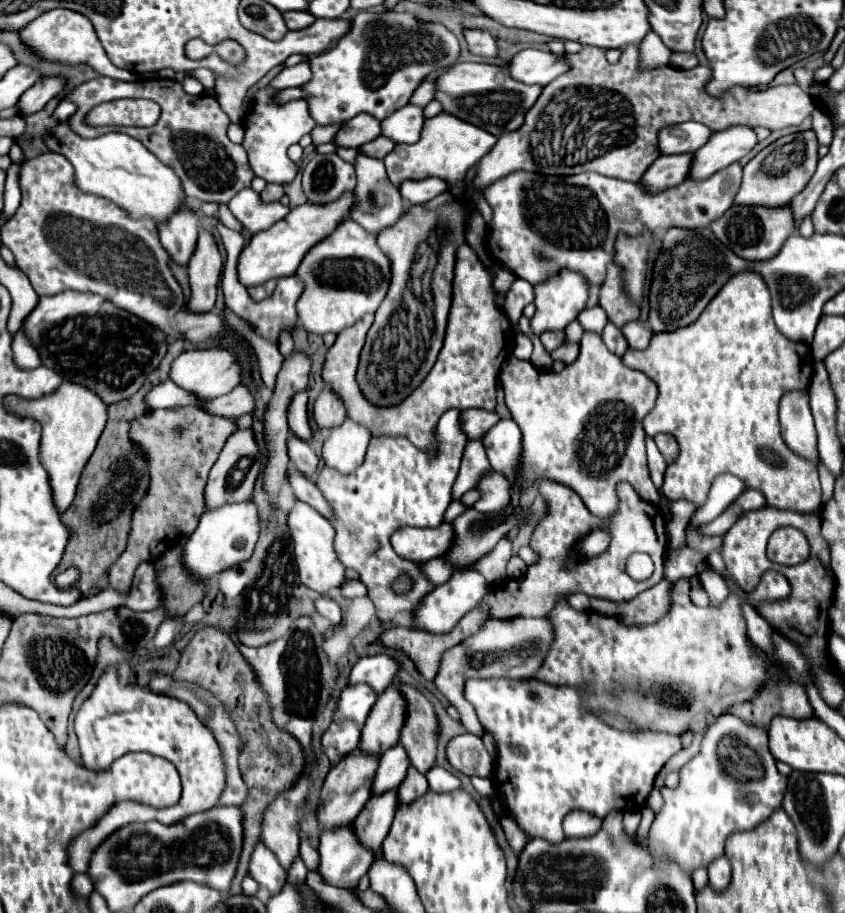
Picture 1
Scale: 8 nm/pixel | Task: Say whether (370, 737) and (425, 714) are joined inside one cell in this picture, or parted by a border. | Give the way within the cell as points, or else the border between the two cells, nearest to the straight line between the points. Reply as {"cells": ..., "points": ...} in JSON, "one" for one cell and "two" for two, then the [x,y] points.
{"cells":"two","points":[[396,683],[396,690],[399,690],[400,696],[402,696],[405,702],[404,723],[403,728],[400,732],[398,744]]}

